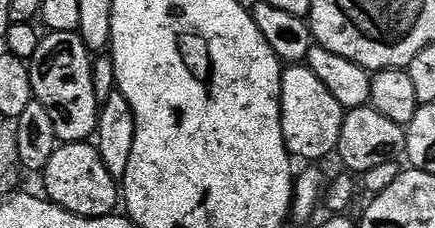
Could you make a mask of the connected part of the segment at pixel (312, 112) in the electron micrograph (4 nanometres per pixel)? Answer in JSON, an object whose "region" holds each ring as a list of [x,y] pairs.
{"region":[[[294,64],[282,72],[282,135],[286,148],[295,159],[307,158],[307,163],[314,164],[317,158],[333,155],[338,149],[341,126],[344,117],[342,106],[316,80],[316,76],[305,64]]]}

